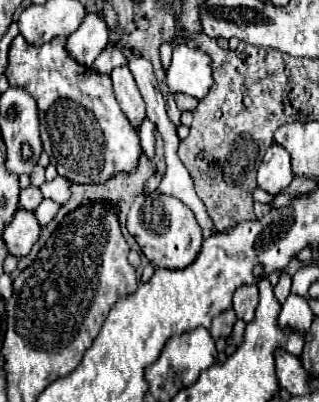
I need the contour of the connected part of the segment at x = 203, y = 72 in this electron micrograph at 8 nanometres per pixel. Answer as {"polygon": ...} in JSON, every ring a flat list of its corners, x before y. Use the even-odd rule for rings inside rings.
{"polygon":[[185,43,175,45,171,67,167,69,167,85,169,85,171,93,187,93,187,95,191,95,195,99,203,99,209,93,211,85,213,85,209,55,199,51,197,47,189,47]]}

